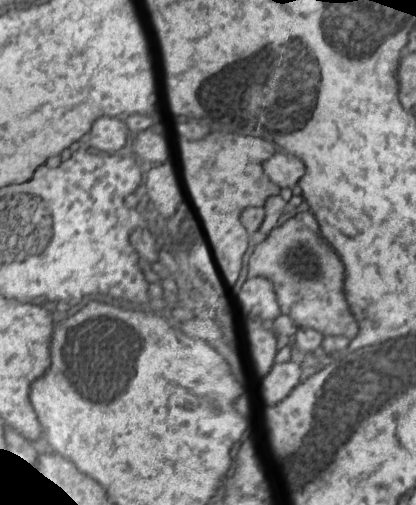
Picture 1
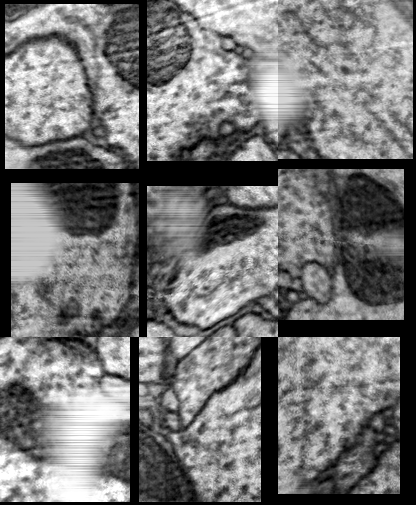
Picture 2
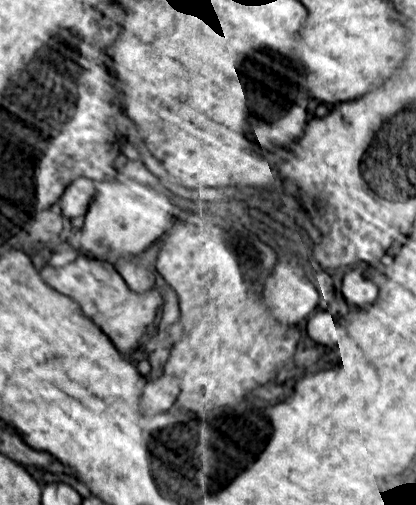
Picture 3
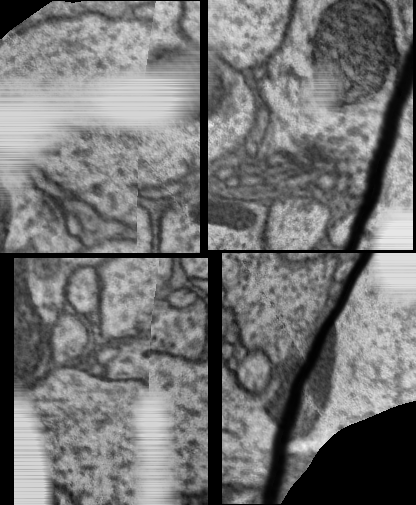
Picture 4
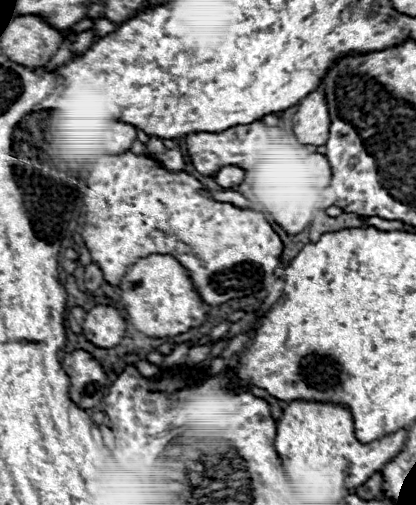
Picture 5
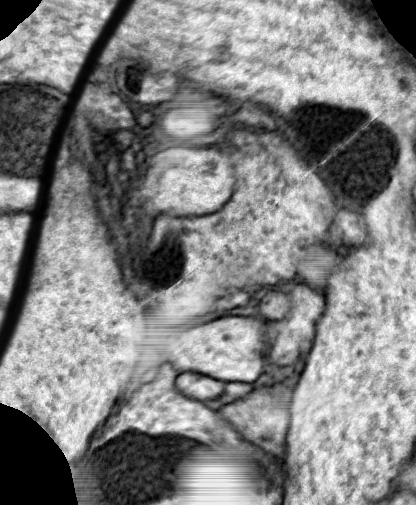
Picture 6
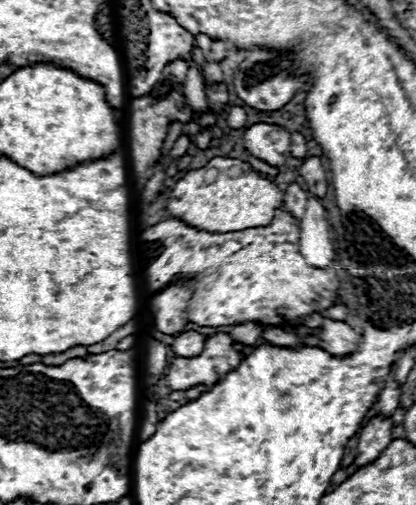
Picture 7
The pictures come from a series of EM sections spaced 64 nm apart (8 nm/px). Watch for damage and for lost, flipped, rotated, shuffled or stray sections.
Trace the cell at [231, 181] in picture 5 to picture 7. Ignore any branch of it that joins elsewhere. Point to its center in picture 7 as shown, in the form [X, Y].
[189, 344]

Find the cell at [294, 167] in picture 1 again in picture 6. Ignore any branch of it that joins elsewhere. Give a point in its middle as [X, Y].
[352, 228]

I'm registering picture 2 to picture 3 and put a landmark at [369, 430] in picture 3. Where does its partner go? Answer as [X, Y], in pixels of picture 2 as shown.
[403, 82]

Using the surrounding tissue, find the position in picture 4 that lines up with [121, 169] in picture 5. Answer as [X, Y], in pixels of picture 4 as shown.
[262, 346]

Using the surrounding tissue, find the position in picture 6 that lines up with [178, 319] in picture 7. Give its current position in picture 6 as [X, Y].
[254, 289]

